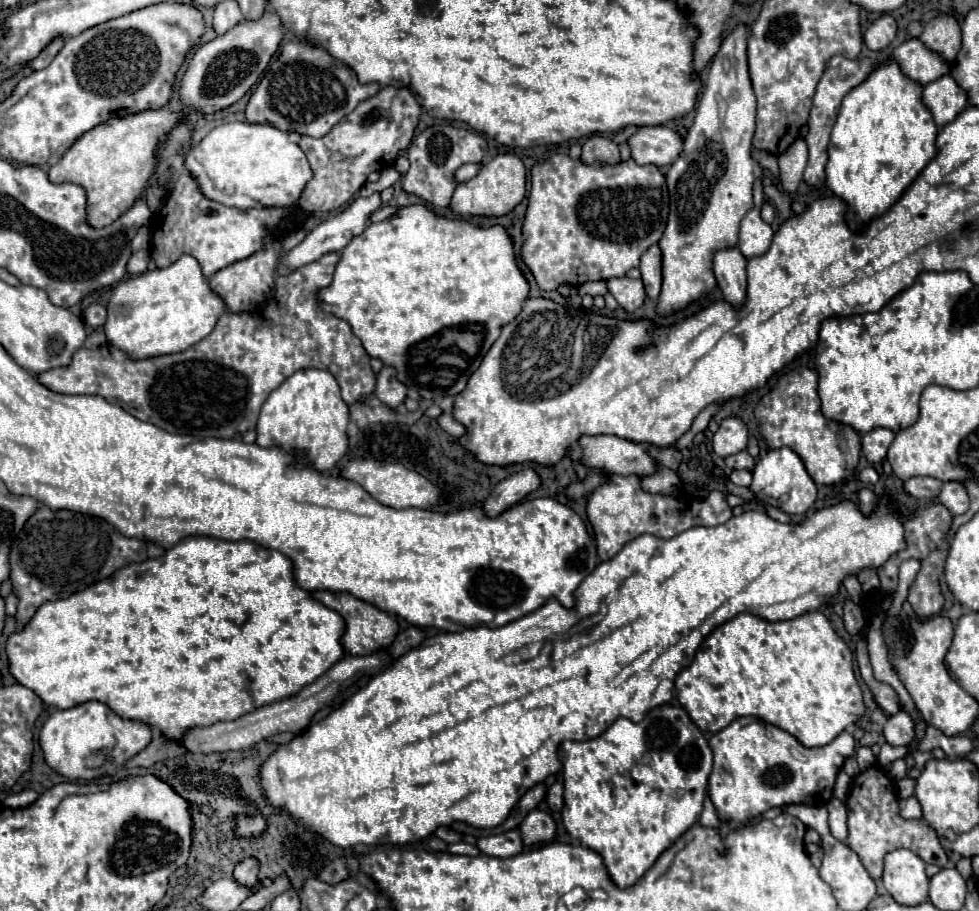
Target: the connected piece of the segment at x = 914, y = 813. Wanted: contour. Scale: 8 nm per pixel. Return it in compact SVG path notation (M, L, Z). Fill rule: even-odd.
M915 797L901 799L899 807L901 807L903 819L919 819L921 817L921 805L919 805L919 801Z

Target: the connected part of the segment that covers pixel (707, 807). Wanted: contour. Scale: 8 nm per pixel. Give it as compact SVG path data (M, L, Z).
M709 796L705 799L704 808L699 818L699 823L704 827L713 828L718 828L720 825L720 819Z

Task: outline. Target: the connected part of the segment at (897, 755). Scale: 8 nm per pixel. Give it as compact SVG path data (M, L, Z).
M884 743L883 747L881 747L881 753L877 755L877 763L879 763L883 769L887 769L895 759L901 759L901 757L905 757L905 755L907 755L907 747L893 747L893 745Z

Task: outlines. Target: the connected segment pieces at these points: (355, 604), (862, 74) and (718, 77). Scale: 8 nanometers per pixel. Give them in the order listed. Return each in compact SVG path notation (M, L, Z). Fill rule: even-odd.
M315 591L313 597L315 597L317 601L321 601L325 607L337 611L337 613L345 619L347 631L345 631L341 643L343 643L343 647L345 647L345 651L347 651L349 655L371 655L371 653L377 653L377 651L381 651L381 649L387 649L387 647L393 643L393 639L395 639L395 635L397 635L397 631L399 631L399 625L397 625L397 619L395 619L395 617L391 617L391 615L385 613L385 611L379 611L377 607L373 607L373 605L361 601L361 599L355 599L355 597L349 595L349 593Z
M835 55L829 61L827 71L825 71L823 79L819 81L819 87L815 91L815 97L813 97L813 107L811 107L811 113L809 113L809 133L805 137L805 143L809 147L809 161L807 161L807 167L805 167L805 173L803 173L803 181L809 187L821 187L825 183L827 145L829 145L831 129L833 129L833 123L835 123L837 113L839 113L839 107L841 107L843 97L853 87L857 87L859 83L863 83L873 69L877 69L877 63L873 59L845 59L841 55Z
M739 25L723 43L713 57L703 97L697 105L695 121L685 137L683 155L667 171L669 187L669 219L659 241L663 253L663 279L661 295L657 299L657 315L665 317L683 311L703 295L711 293L717 285L713 275L713 255L721 249L737 247L739 223L753 205L753 183L763 175L761 167L751 159L751 139L755 133L755 93L751 91L751 79L747 79L747 31L749 27Z

